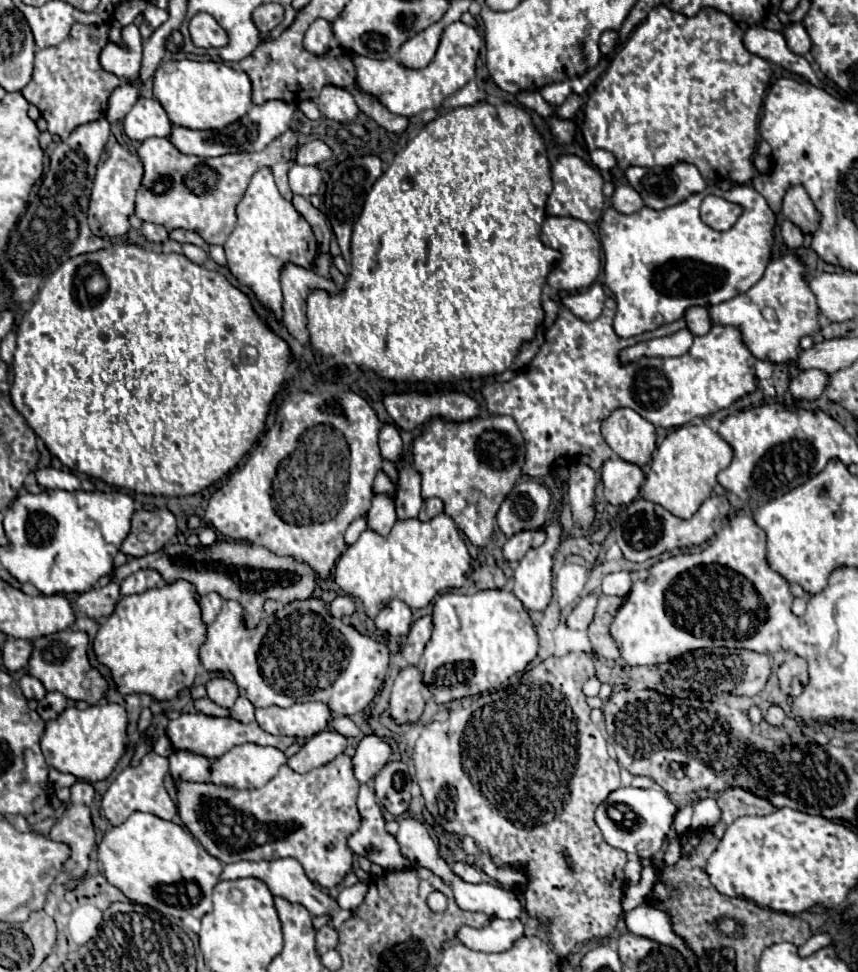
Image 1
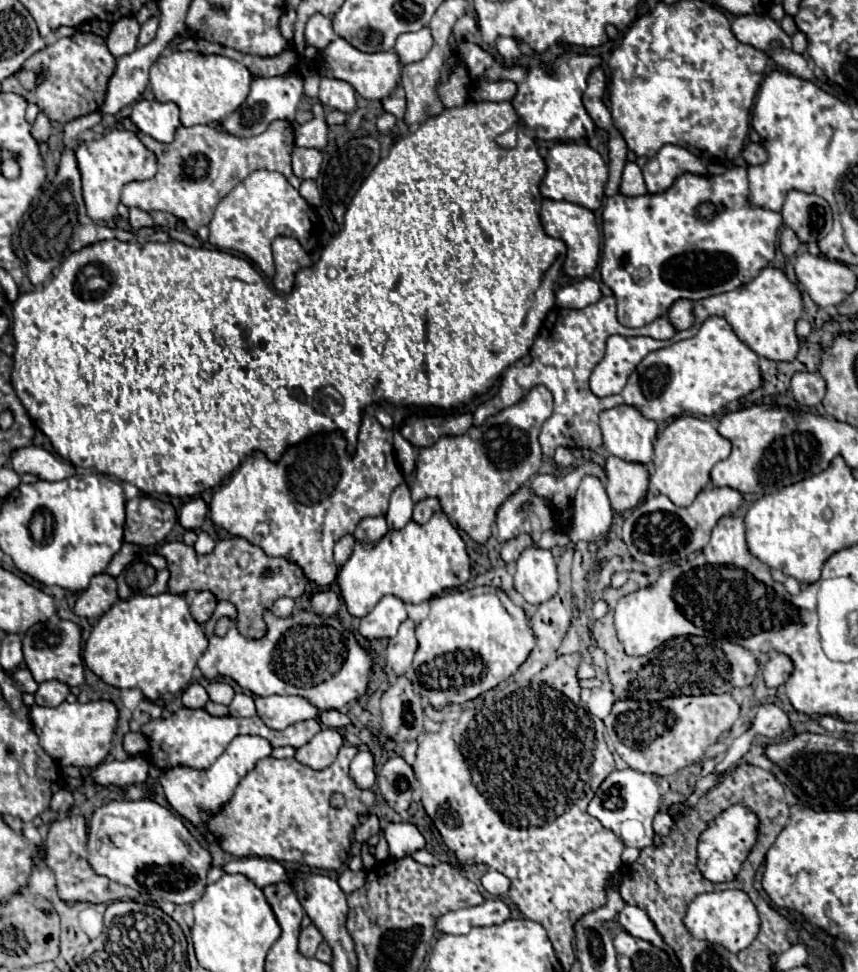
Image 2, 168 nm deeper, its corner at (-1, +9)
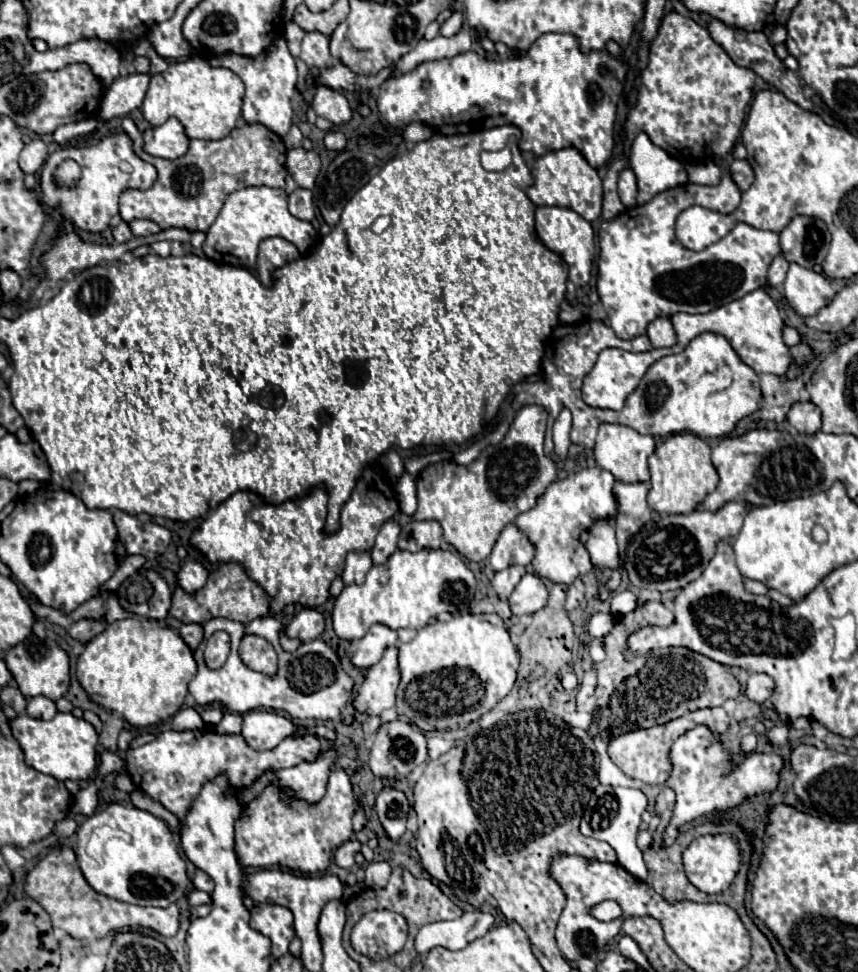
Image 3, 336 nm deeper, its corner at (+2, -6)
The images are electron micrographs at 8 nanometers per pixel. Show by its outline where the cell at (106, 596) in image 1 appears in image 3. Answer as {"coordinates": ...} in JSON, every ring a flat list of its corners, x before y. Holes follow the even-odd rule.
{"coordinates":[[81,620,81,622,71,624,71,628,67,632,71,638,75,638,79,642,89,642,97,634,101,634,103,628,105,628,105,622,101,622,101,620]]}

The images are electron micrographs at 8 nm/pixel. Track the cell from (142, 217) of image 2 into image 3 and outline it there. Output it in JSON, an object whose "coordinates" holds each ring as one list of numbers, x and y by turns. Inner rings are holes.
{"coordinates":[[119,222,115,228,111,228,111,232,113,232,113,238,115,238,117,242,127,242,127,240,133,238,127,222]]}

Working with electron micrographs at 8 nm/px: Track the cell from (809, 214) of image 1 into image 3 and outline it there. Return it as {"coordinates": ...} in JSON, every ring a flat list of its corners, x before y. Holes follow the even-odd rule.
{"coordinates":[[795,216,781,232,781,250,789,262,803,268,821,264,827,256,831,234,823,220,811,216]]}

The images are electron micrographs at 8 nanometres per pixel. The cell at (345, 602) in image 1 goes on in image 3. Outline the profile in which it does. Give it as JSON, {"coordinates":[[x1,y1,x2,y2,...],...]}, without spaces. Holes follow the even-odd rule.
{"coordinates":[[305,608,285,626,285,636,299,638,301,642,307,642,307,640,319,638,323,628,325,628,323,614,313,608]]}

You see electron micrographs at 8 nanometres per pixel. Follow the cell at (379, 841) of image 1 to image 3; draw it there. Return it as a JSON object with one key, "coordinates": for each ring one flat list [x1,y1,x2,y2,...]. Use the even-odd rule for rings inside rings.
{"coordinates":[[349,840,349,842,345,842,345,844,341,844,337,850,335,850,335,854,333,854,333,862,339,866,339,868,345,868,345,870,349,870,349,868,353,868,353,864,355,864,355,854,361,850,361,844,357,842,357,840]]}

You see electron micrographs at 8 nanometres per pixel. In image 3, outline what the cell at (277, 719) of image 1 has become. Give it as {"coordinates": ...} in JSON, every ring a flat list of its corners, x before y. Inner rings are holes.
{"coordinates":[[247,712,243,716,241,736,245,736,245,742,253,750,271,750,283,738,291,736,295,728,297,726,289,718,279,716,277,712]]}

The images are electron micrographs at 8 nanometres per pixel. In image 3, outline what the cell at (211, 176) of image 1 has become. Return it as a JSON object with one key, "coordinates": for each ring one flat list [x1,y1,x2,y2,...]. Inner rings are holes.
{"coordinates":[[123,118,123,130,133,140,135,154,151,162,159,178,147,190,125,190,119,196,119,214,125,222,135,218,147,218,165,228,187,228,189,232,207,230,217,218,225,198,247,186,285,186,285,144,281,136,265,128,263,124,245,124,239,120,239,126,221,140,191,140,189,152,179,160,155,158,143,150,143,134,137,130,133,118]]}

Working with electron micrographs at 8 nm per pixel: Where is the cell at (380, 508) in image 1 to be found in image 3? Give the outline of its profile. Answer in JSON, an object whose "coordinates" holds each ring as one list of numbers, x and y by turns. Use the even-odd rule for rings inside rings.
{"coordinates":[[351,552,347,556,347,564,345,564,345,570,343,570,341,578,343,578,345,584,363,584,365,574,371,566,373,566,373,562,371,562,369,552,363,552,363,554]]}

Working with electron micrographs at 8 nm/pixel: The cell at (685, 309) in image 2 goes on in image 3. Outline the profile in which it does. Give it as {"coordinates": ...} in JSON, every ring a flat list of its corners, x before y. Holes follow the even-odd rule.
{"coordinates":[[657,318,649,324,647,328,647,336,653,344,653,348,665,348,665,346,673,346,677,336,675,336,675,330,673,330,673,324,671,320,667,318]]}

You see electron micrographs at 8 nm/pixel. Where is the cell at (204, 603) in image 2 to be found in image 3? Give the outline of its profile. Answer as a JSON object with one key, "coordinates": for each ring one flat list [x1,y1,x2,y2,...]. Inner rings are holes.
{"coordinates":[[183,624,179,628,179,636,185,640,185,644,195,650,203,640,203,626,201,624]]}

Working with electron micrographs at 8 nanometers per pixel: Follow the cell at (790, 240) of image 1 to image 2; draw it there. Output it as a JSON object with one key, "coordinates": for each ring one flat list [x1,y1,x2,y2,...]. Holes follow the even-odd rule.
{"coordinates":[[784,227,782,235,780,235,780,249,784,255,794,255,800,249,800,239,788,227]]}

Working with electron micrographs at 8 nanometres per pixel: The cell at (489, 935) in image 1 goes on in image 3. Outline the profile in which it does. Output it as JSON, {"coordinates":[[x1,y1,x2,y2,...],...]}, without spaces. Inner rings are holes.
{"coordinates":[[481,910,465,912,457,920,425,924,415,936,415,950,419,954,427,954,435,946,461,950,473,940,481,938,491,926,493,926,493,916]]}

